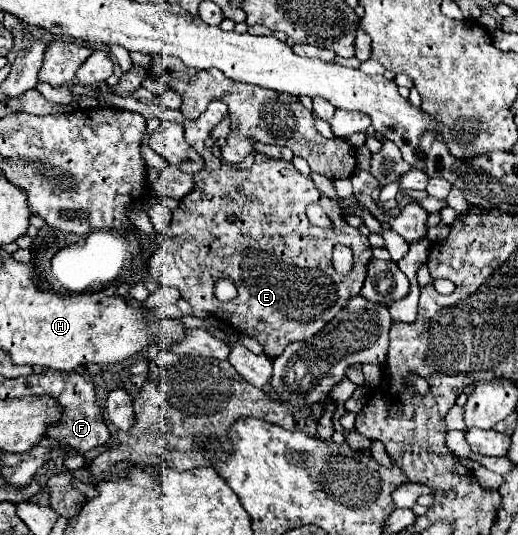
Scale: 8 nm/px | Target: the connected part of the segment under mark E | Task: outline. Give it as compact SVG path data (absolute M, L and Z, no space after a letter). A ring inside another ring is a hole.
M74 84L70 90L74 94L98 96L108 106L134 110L134 112L142 114L146 120L158 118L162 122L174 120L174 122L182 124L186 130L188 144L204 158L202 172L198 172L198 176L194 176L196 188L186 198L180 200L180 208L174 210L174 214L172 214L172 226L168 228L164 246L149 260L149 272L160 286L176 288L180 292L180 298L190 302L190 306L194 310L208 312L208 314L216 316L218 320L222 320L224 324L230 324L232 328L236 328L240 334L256 338L270 358L280 356L284 352L284 348L292 342L310 340L346 306L346 302L350 298L358 296L362 282L366 278L366 264L372 258L372 246L370 246L368 238L360 234L358 228L350 226L344 220L342 208L338 206L338 202L334 198L328 198L326 194L322 194L310 178L306 178L294 168L292 162L272 159L263 153L257 153L252 168L238 172L230 164L222 164L222 160L214 158L212 150L204 146L212 128L218 124L218 120L222 120L226 116L226 112L228 112L226 104L214 100L208 104L208 110L200 118L186 120L180 110L168 110L168 108L162 108L156 104L144 104L130 96L120 96L120 94L104 96L102 92L84 88L80 84ZM308 202L320 202L320 206L324 208L324 212L328 214L328 218L334 224L332 230L322 230L308 222L308 218L304 214ZM230 214L234 214L238 218L234 224L228 224ZM334 244L344 244L354 250L354 268L350 274L340 274L332 268ZM218 276L232 280L238 290L238 296L234 300L220 302L220 306L216 306L218 300L212 292L212 286L218 280Z

